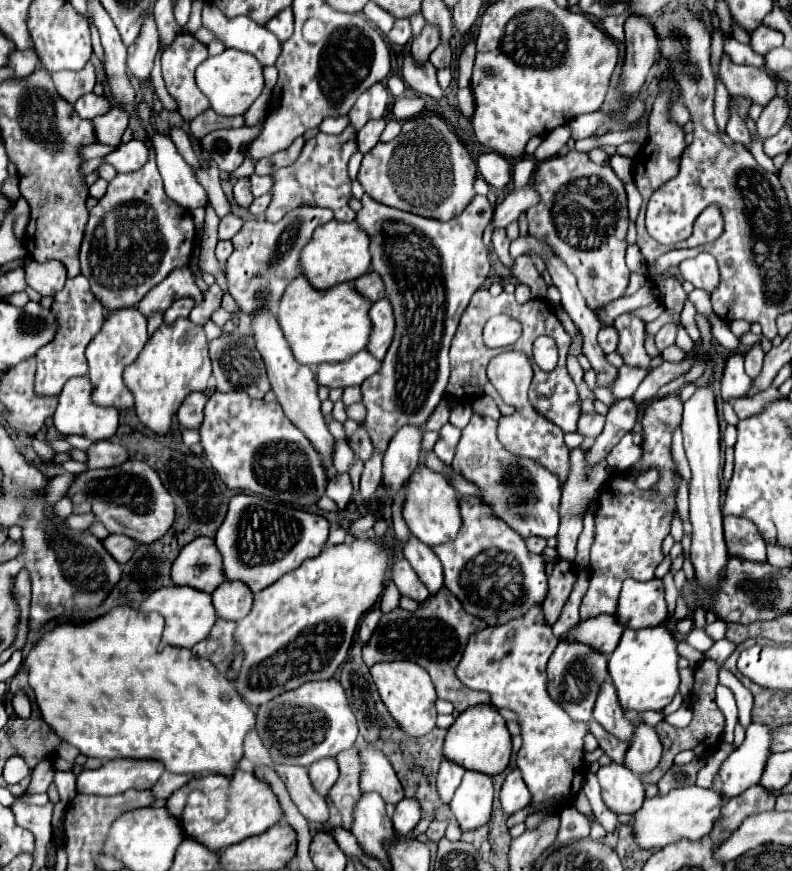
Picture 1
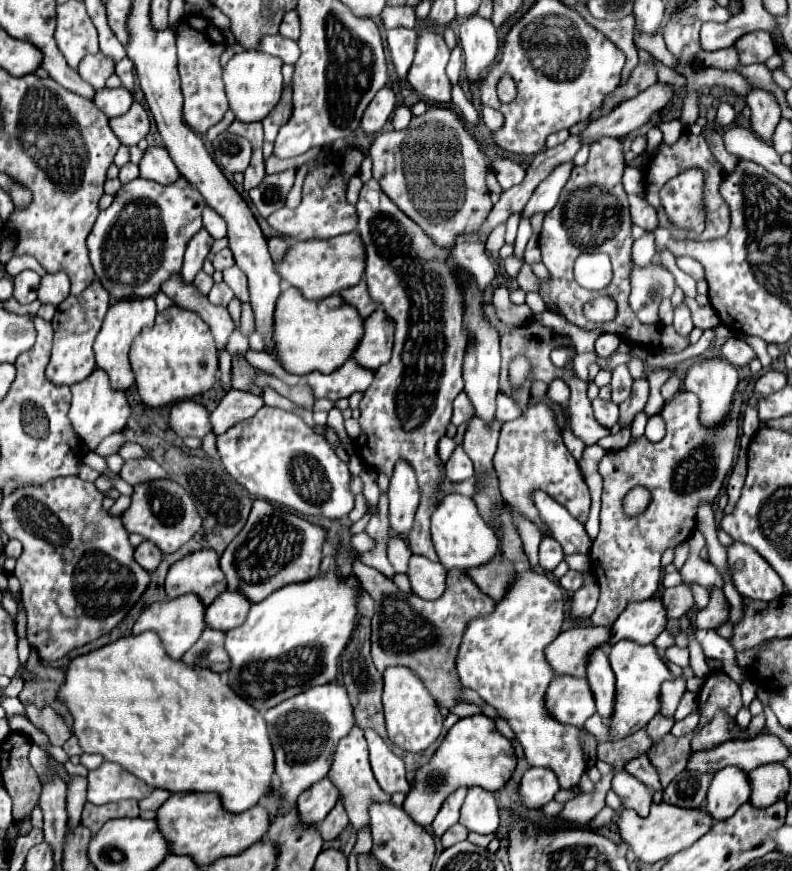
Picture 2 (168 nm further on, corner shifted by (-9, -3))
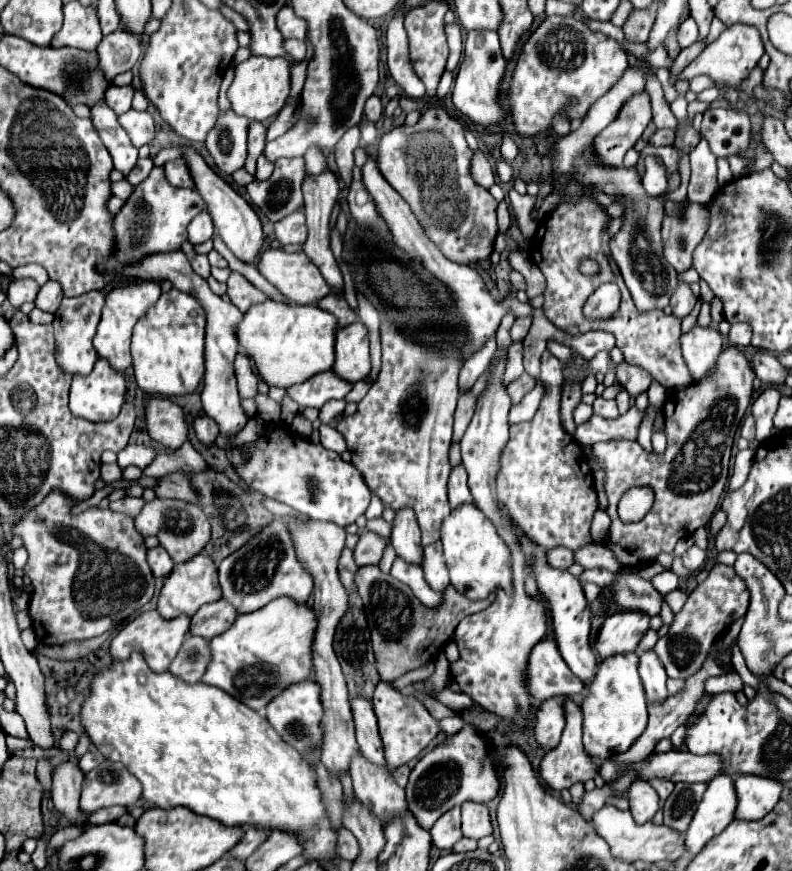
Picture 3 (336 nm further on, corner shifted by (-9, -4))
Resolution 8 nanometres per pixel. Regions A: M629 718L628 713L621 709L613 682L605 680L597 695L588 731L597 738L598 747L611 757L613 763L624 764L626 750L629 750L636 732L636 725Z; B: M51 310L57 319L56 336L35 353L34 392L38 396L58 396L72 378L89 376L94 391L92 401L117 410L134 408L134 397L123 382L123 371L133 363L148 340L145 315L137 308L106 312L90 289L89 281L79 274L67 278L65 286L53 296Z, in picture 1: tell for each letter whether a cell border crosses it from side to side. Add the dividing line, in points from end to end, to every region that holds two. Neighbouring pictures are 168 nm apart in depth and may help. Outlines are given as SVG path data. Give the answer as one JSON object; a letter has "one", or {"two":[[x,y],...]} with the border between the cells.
{"A":{"two":[[592,720],[596,720],[606,730],[629,742]]},"B":{"two":[[107,313],[103,323],[86,345],[85,357],[88,375]]}}

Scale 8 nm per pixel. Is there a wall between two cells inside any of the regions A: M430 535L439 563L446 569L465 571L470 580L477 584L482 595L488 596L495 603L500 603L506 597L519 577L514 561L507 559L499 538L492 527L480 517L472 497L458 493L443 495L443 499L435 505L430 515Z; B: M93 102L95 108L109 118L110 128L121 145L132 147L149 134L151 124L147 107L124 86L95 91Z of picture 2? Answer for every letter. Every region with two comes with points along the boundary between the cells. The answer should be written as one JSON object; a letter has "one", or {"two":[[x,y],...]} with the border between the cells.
{"A":{"two":[[500,545],[488,561],[464,570]]},"B":{"two":[[137,99],[121,115],[109,119]]}}

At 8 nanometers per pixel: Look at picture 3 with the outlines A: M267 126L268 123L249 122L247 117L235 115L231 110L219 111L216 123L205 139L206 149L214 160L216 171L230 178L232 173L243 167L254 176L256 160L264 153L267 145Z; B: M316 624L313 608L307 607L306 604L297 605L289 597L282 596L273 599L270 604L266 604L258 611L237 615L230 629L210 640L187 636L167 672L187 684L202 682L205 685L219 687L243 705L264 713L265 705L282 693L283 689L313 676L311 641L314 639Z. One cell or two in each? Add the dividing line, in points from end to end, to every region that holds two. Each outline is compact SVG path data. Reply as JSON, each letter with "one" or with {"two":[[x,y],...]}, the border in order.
{"A":{"two":[[249,122],[246,145],[244,167]]},"B":{"two":[[209,640],[208,649],[210,656],[206,662],[205,671],[199,678],[200,681]]}}

